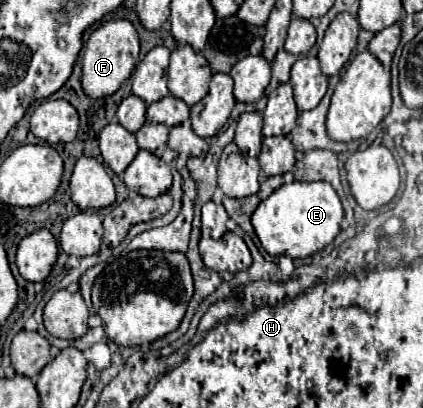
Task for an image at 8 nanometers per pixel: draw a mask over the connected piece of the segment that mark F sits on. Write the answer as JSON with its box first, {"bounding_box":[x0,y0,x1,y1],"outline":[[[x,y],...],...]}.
{"bounding_box":[82,19,140,99],"outline":[[[114,19],[114,21],[100,25],[98,29],[94,29],[86,41],[84,57],[82,57],[82,89],[84,89],[84,93],[92,99],[100,99],[100,97],[106,97],[106,95],[112,95],[114,91],[118,91],[120,85],[130,77],[132,69],[136,67],[138,53],[140,53],[138,33],[130,21]]]}

